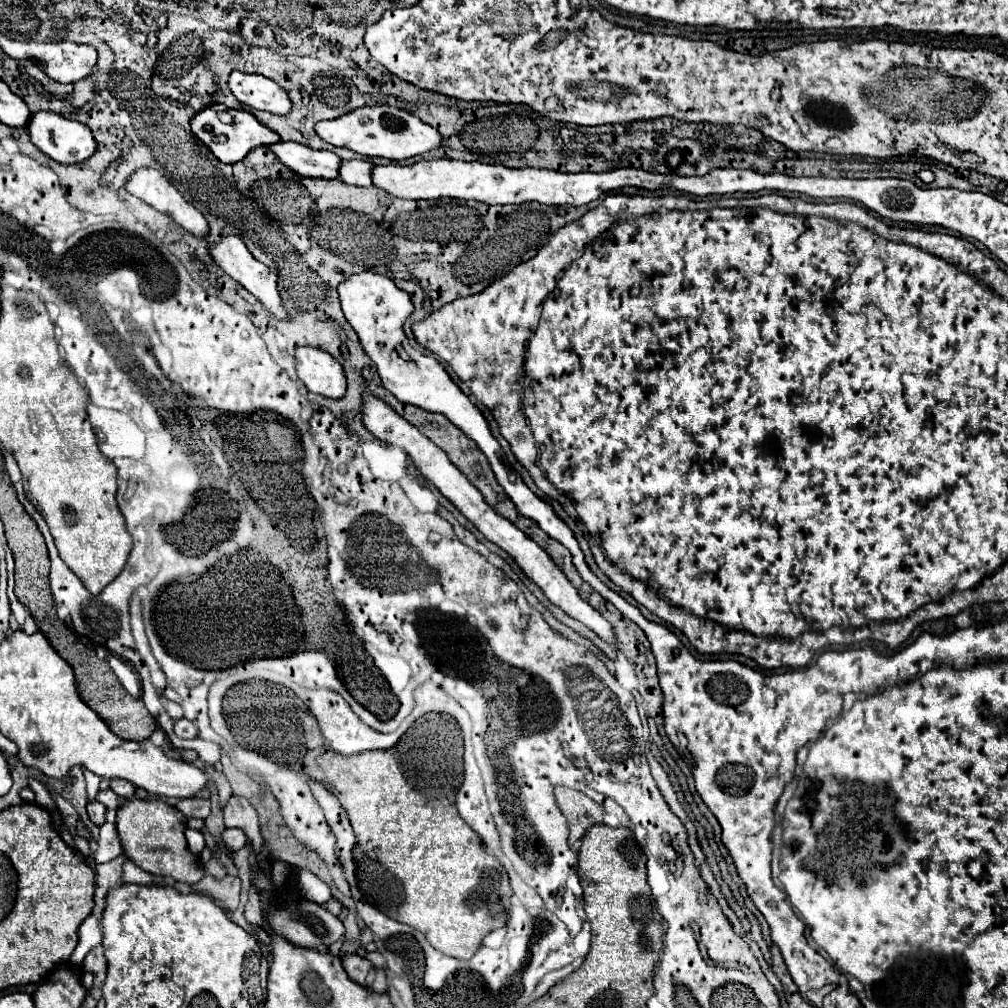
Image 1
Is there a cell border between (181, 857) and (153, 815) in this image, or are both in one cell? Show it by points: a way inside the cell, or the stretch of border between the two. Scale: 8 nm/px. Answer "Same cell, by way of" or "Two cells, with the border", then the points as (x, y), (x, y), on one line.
Same cell, by way of (168, 834)

